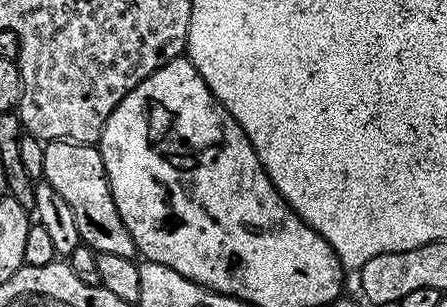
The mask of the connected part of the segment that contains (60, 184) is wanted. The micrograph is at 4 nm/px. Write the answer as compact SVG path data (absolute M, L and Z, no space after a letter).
M51 141L42 160L45 180L35 185L35 215L38 223L50 230L54 238L54 250L57 257L72 258L80 248L81 240L93 250L93 253L110 253L126 261L133 261L139 252L136 243L125 230L117 206L112 200L105 174L105 164L99 147L86 144L72 144L68 141Z

